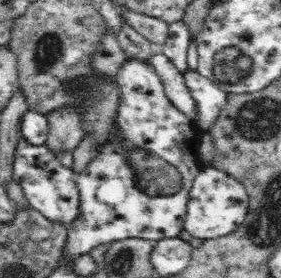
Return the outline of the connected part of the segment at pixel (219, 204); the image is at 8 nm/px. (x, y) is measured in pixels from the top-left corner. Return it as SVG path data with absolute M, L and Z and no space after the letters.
M216 165L205 166L198 174L190 190L190 201L187 206L185 230L194 238L216 239L236 236L249 212L249 198L242 184L236 178L230 178L224 170Z

